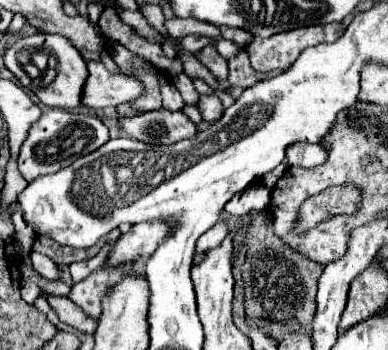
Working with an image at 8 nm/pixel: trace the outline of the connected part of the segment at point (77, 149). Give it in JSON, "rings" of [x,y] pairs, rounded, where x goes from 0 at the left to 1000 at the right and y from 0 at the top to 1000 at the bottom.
{"rings":[[[124,311],[108,334],[77,363],[67,403],[57,409],[46,483],[67,517],[82,517],[98,500],[124,500],[186,471],[201,449],[216,449],[247,431],[258,414],[278,403],[278,363],[237,323],[206,317],[180,323],[165,311]]]}

